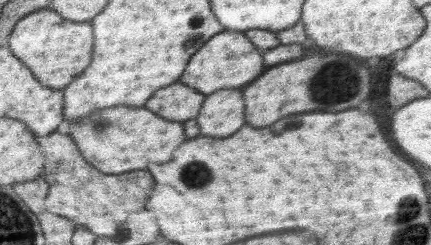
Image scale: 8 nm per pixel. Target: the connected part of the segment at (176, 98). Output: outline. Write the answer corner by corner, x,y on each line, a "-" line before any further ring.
177,82
167,88
157,90
151,100
147,100
147,108
151,108
157,116
167,120
191,120
199,114
206,95
195,91
193,88

